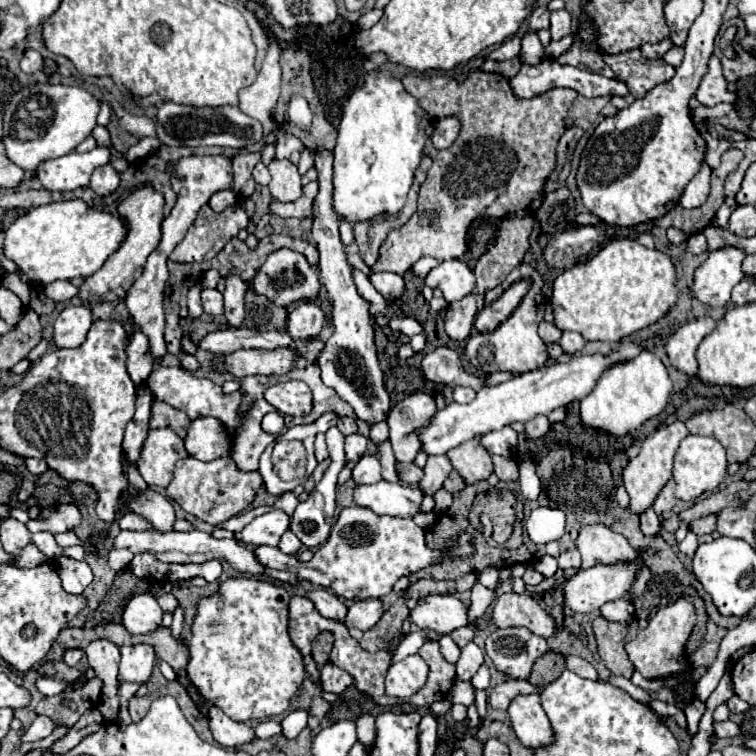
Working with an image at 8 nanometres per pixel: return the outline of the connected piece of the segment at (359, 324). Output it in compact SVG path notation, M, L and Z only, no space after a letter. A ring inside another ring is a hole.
M319 150L315 154L315 170L317 170L317 182L319 182L319 192L315 196L313 204L313 240L319 250L319 276L321 282L325 284L331 304L333 304L333 326L335 332L333 336L325 342L323 352L319 354L319 366L321 366L321 378L327 386L331 386L343 400L347 400L357 418L375 424L387 418L389 412L389 394L383 384L383 372L379 368L377 352L375 352L375 342L373 342L373 326L371 326L371 316L369 316L369 304L363 300L353 284L351 276L351 266L347 264L347 256L339 238L339 218L333 212L333 152L331 150ZM355 368L363 370L361 382L353 376Z

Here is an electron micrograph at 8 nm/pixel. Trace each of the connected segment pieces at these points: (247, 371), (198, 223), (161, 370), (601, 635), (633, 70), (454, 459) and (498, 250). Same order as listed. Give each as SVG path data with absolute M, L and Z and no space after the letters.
M275 348L275 350L239 350L223 358L223 368L243 380L245 376L265 374L265 376L281 376L293 370L297 356L291 348Z
M207 204L199 210L187 236L171 252L173 262L203 262L211 260L229 238L237 236L241 228L247 228L249 216L243 206L229 206L225 212L217 214Z
M159 366L151 372L149 376L149 386L153 388L153 394L157 400L163 400L171 406L175 406L177 410L183 410L189 418L197 418L197 416L215 416L223 422L223 426L227 428L227 432L233 436L237 426L239 426L239 416L237 416L237 410L239 410L239 402L243 398L241 392L233 392L233 394L223 394L221 392L221 386L213 384L211 380L203 380L203 378L197 378L189 372L185 372L183 368L167 368L167 366Z
M595 618L593 620L593 634L597 640L597 652L605 666L611 670L615 676L625 676L631 678L633 674L633 664L627 658L625 652L625 634L627 634L627 624L619 622L607 622L605 618Z
M629 50L613 56L603 54L603 60L627 84L635 98L645 96L645 92L651 90L657 82L663 82L675 74L671 64L665 64L663 60L647 60L639 50Z
M479 438L463 442L457 448L449 450L447 458L451 460L453 470L461 474L465 484L477 484L481 480L487 480L493 472L491 456L485 448L481 448Z
M505 218L497 230L495 244L477 260L475 278L477 286L473 294L483 294L499 286L509 272L521 264L525 252L529 250L529 234L533 230L535 218Z

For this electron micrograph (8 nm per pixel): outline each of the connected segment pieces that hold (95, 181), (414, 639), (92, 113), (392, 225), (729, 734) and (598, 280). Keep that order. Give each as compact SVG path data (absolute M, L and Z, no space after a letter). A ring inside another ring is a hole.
M105 164L93 172L89 186L97 196L109 196L119 186L119 174L109 164Z
M423 631L410 632L409 634L406 634L404 638L405 639L403 639L396 649L390 665L405 659L409 655L416 654L419 648L427 640Z
M27 84L7 104L3 116L3 144L9 162L25 172L33 172L43 160L59 158L75 150L97 124L99 102L77 86Z
M423 156L417 172L415 172L415 182L409 190L409 198L407 198L407 204L401 212L397 214L381 214L373 220L367 220L367 222L359 222L359 224L353 224L353 232L355 232L355 242L359 246L359 256L365 260L367 266L373 266L377 262L377 254L379 254L379 248L383 244L383 240L387 238L387 232L403 226L417 210L417 192L419 192L419 186L425 182L425 176L427 176L427 170L431 166L431 158L429 156Z
M723 720L723 722L713 722L713 732L717 738L735 738L741 734L739 726L731 720Z
M613 240L597 256L575 264L553 282L551 306L559 330L579 332L585 340L619 342L655 324L675 304L675 266L669 254L649 250L637 240Z

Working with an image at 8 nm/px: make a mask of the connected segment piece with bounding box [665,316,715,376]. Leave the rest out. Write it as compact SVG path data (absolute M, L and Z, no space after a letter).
M707 316L703 318L691 318L687 324L683 324L665 344L667 364L687 376L697 374L697 360L695 350L701 344L701 340L711 334L715 328L715 322Z

